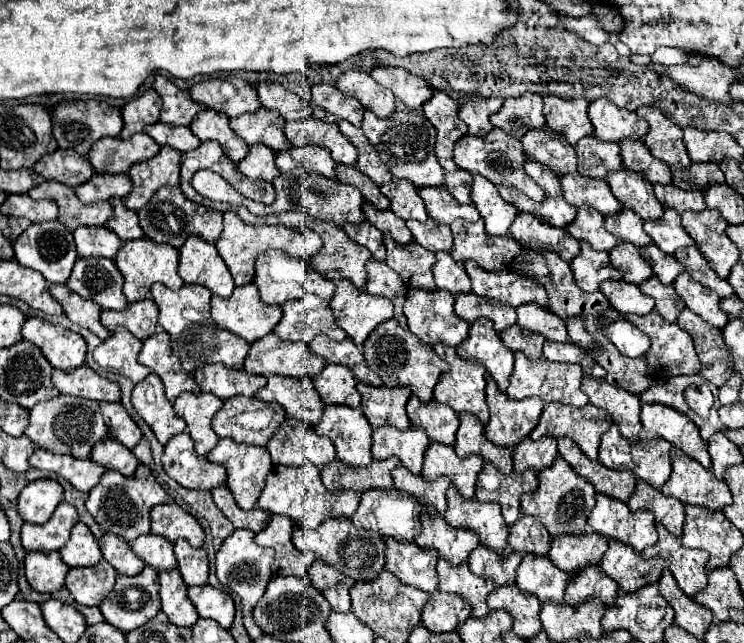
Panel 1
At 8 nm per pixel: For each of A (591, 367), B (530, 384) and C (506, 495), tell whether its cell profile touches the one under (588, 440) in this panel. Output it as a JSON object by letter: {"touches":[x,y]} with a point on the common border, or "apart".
{"A":"apart","B":{"touches":[567,404]},"C":"apart"}

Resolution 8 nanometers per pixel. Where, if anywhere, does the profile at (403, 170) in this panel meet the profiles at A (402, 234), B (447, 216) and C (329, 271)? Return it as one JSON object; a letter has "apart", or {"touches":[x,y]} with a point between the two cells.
{"A":"apart","B":{"touches":[430,185]},"C":"apart"}

